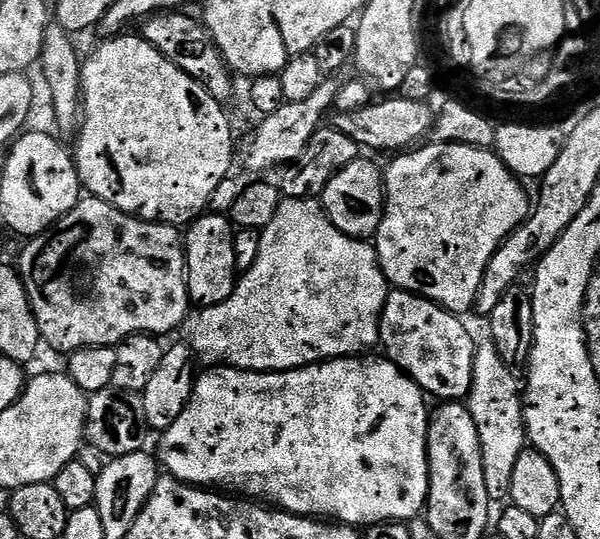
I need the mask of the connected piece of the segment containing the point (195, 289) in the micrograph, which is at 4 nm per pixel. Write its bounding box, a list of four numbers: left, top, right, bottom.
[183,212,239,308]

